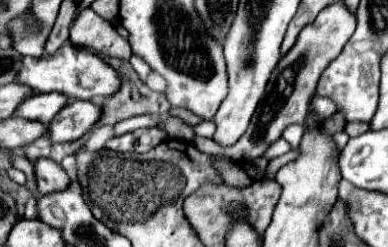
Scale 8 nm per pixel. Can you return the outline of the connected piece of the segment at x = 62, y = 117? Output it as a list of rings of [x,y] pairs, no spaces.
[[[70,101],[56,117],[50,121],[50,139],[56,143],[66,143],[86,135],[102,117],[102,105],[94,101]]]

